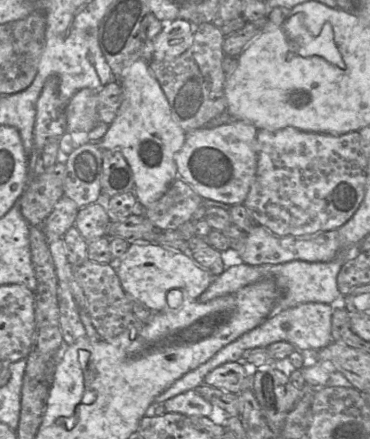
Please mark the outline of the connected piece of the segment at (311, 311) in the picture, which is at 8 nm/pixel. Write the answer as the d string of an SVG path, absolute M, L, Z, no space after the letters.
M302 303L296 307L281 311L274 317L268 317L262 324L253 330L243 334L235 341L227 344L220 349L207 362L189 371L180 379L175 381L168 389L158 395L153 404L163 404L168 399L171 399L181 393L195 389L204 383L205 376L227 362L242 361L243 354L246 350L256 347L267 348L270 344L278 341L286 341L291 343L295 350L304 351L309 349L319 350L333 342L331 334L333 307L324 303Z

